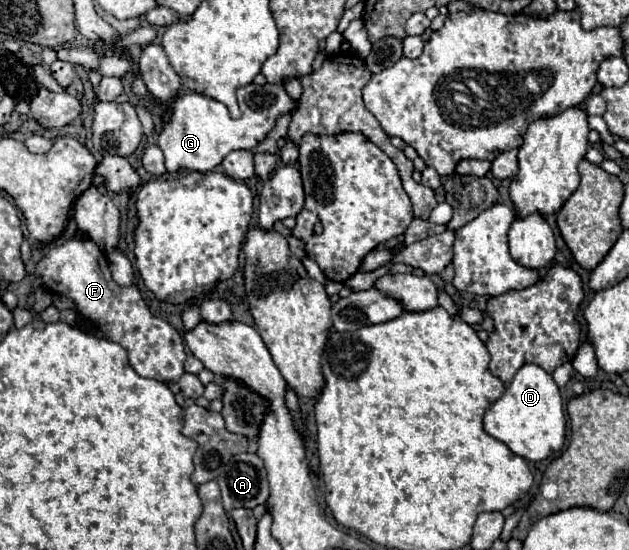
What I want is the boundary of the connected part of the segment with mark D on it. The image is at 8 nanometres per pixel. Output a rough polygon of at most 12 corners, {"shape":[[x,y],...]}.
{"shape":[[523,364],[487,410],[487,434],[525,460],[561,450],[553,376]]}

